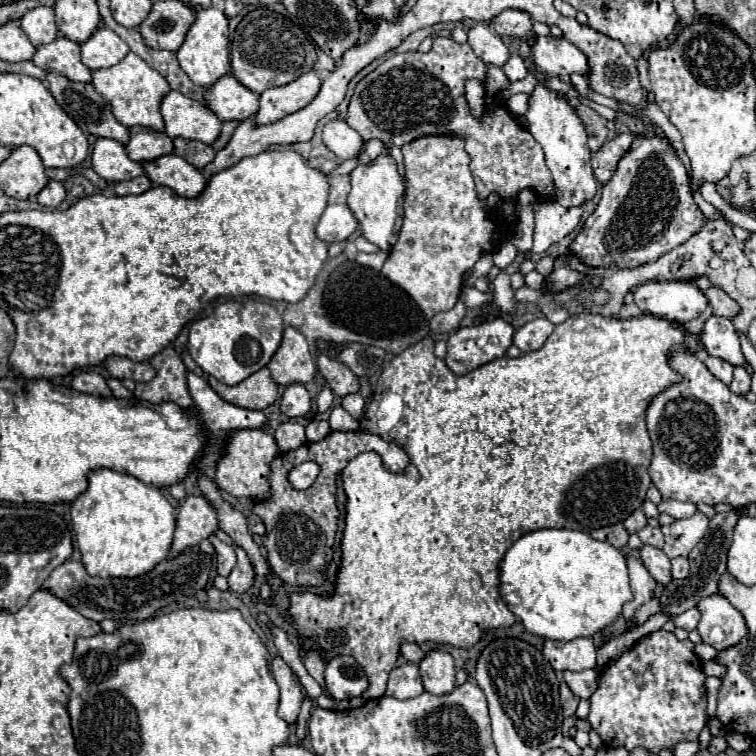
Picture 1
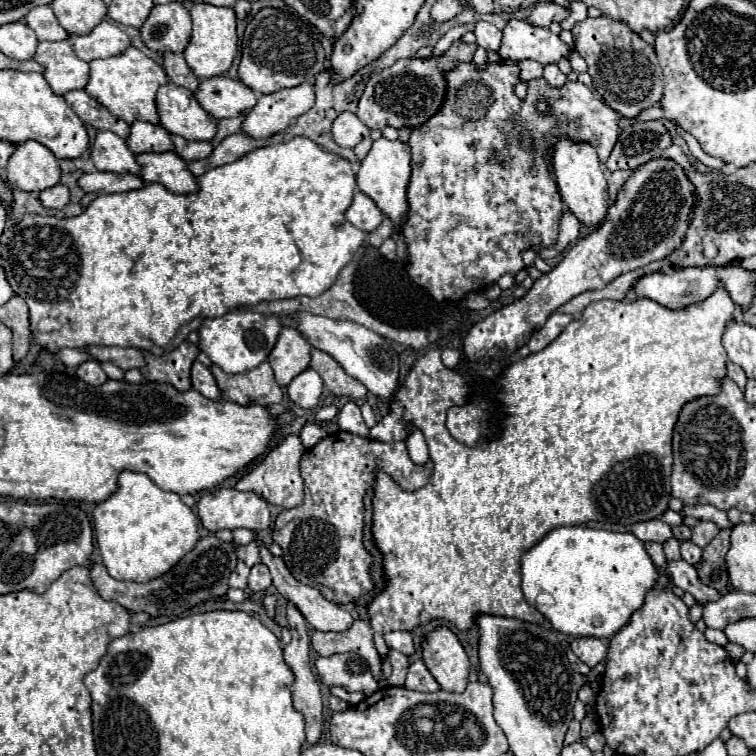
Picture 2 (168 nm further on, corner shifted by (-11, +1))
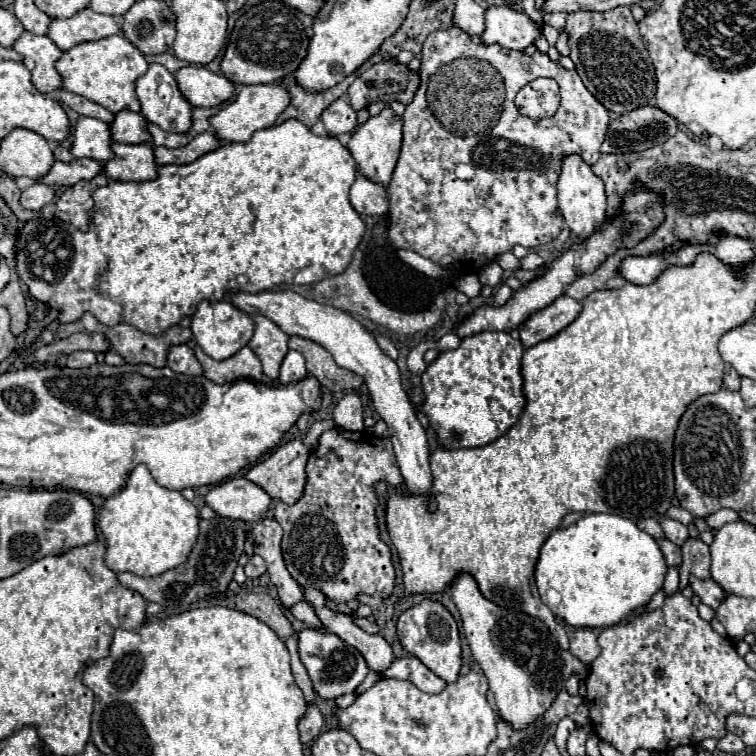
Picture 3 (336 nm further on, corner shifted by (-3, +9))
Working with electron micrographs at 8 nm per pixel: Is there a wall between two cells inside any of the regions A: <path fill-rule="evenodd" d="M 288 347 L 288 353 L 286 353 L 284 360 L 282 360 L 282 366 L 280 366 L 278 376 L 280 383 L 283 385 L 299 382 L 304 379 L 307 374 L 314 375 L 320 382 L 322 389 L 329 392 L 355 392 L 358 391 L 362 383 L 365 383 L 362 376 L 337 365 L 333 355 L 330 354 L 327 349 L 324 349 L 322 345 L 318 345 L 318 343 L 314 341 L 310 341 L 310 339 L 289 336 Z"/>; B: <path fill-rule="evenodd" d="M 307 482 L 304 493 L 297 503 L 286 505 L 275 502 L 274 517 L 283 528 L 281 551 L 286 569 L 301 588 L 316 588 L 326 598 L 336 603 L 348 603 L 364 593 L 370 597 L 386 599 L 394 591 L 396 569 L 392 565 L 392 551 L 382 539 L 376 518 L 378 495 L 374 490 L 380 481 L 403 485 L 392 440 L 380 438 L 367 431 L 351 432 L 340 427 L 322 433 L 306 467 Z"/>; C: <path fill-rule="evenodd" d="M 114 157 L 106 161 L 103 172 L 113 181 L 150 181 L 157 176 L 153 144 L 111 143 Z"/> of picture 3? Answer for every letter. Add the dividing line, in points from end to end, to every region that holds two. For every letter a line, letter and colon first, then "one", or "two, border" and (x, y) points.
A: two, border (289, 350), (296, 350), (303, 357), (307, 373)
B: one
C: one

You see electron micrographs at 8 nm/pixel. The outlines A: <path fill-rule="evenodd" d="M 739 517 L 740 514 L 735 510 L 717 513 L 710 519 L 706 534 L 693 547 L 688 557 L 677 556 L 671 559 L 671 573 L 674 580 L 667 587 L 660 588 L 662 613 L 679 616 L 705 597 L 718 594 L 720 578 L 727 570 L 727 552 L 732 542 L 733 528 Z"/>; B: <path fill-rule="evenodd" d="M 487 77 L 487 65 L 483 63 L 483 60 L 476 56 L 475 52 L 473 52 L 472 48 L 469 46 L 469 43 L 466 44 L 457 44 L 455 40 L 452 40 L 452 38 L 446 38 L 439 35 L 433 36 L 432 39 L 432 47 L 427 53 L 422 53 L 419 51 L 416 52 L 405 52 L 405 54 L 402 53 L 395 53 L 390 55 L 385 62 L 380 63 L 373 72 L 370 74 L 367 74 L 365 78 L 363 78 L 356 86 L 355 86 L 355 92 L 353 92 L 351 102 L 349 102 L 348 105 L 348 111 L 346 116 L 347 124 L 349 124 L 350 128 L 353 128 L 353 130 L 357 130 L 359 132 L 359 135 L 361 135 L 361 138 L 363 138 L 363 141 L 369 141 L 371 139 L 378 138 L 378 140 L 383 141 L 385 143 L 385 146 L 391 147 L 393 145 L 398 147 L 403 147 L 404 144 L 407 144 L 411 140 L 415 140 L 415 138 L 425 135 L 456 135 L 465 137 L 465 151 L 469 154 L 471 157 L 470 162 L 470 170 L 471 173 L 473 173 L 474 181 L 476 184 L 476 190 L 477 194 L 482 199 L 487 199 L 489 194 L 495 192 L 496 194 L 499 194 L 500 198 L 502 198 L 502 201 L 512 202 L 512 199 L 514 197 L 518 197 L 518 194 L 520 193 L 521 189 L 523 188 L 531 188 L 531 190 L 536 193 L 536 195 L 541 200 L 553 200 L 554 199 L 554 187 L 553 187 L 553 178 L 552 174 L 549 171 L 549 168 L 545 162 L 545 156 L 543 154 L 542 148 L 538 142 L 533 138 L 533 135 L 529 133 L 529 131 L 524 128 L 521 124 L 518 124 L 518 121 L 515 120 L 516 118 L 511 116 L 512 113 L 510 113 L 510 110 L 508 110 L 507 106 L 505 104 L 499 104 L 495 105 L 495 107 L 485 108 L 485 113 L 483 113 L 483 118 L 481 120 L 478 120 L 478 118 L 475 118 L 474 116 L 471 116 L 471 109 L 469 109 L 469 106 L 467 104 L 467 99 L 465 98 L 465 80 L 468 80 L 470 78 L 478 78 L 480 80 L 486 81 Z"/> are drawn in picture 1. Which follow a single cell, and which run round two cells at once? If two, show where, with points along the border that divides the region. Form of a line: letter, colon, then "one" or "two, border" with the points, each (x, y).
A: two, border (688, 557), (688, 573), (684, 578), (674, 579)
B: one

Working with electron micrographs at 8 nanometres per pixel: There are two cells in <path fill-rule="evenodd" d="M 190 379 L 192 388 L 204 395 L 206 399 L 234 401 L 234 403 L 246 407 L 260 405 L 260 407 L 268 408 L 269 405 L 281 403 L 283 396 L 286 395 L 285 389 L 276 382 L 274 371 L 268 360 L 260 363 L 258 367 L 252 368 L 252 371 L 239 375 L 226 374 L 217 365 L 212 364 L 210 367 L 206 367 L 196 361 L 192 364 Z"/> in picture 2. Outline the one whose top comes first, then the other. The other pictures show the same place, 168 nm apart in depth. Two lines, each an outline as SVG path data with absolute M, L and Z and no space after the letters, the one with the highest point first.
M268 360L252 368L252 371L239 375L226 374L213 364L209 368L222 391L223 400L234 401L246 407L260 405L268 408L269 405L281 403L283 396L286 395L285 389L276 382Z
M196 361L192 364L190 379L192 388L204 395L206 399L212 401L223 400L222 391L218 388L216 378L214 378L209 367Z

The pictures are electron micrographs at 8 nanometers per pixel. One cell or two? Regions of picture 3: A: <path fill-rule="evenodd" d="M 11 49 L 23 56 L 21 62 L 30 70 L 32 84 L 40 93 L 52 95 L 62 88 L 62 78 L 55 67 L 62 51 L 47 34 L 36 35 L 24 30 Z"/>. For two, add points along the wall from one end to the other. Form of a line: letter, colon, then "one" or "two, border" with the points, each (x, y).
A: one

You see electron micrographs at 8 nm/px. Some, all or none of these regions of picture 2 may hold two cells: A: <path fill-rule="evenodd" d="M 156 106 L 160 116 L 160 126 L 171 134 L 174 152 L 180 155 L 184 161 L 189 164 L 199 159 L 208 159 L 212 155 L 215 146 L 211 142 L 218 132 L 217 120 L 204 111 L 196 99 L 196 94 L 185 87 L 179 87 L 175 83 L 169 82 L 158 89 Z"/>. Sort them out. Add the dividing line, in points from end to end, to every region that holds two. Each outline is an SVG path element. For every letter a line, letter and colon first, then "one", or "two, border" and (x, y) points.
A: two, border (172, 136), (179, 134), (187, 140), (208, 140), (210, 142)

